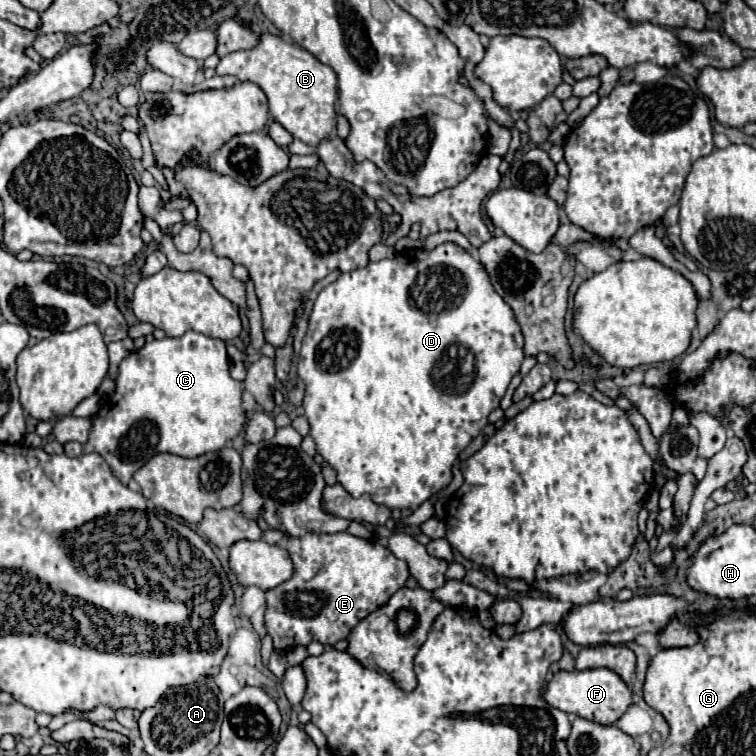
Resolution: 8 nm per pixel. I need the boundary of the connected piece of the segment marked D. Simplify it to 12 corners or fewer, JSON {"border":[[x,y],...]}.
{"border":[[454,242],[328,284],[316,452],[416,510],[524,360]]}

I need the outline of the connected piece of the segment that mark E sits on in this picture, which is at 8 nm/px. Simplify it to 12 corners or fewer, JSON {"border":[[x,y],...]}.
{"border":[[348,532],[288,538],[266,590],[282,652],[344,640],[410,576]]}

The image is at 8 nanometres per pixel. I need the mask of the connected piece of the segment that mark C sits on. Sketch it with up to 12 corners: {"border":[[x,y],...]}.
{"border":[[222,340],[146,342],[88,442],[128,484],[158,452],[196,458],[244,426]]}

